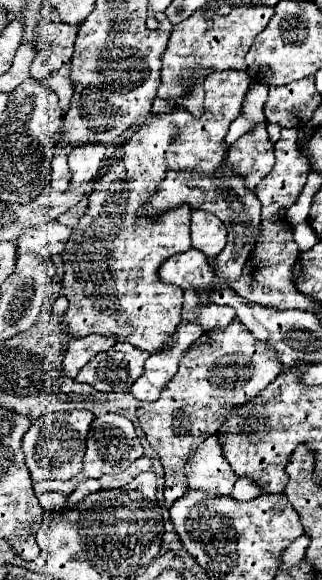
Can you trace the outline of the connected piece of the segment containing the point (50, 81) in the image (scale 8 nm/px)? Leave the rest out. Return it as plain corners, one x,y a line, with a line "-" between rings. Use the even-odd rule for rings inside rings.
54,73
54,75
46,77
42,83
44,85
50,85
56,91
56,95
60,99
60,108
66,111
68,105
70,105
70,97
74,94
74,88
70,79
64,77
64,75
60,75
60,73

